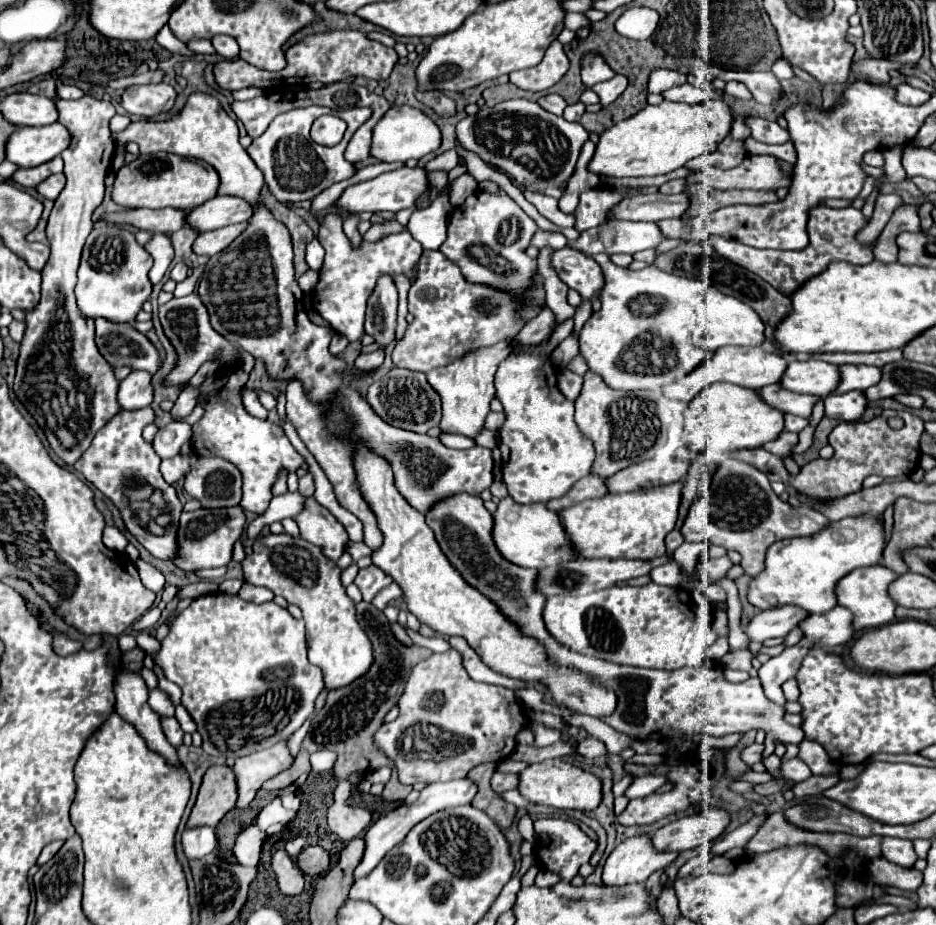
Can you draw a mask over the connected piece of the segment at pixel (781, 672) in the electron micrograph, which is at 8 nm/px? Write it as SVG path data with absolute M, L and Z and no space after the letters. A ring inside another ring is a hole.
M801 640L797 646L785 648L779 656L771 658L767 664L763 664L759 668L759 680L763 684L763 690L767 694L767 698L771 698L777 704L785 704L785 696L781 692L781 684L789 678L793 678L793 674L797 672L801 658L803 658L803 650L801 646L805 646L805 642Z

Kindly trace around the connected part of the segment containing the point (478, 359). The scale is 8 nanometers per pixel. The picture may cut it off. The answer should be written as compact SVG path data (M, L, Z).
M497 342L493 346L485 346L479 350L471 350L463 354L461 358L449 362L447 366L433 368L427 372L429 384L439 392L443 400L443 420L441 428L451 434L465 434L469 438L475 438L485 424L485 416L491 412L489 402L495 396L493 378L499 368L499 364L511 354L513 346L509 342Z

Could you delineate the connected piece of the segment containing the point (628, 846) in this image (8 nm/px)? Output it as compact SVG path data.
M651 834L633 836L621 842L603 866L603 882L623 886L627 882L647 882L647 878L677 858L677 852L659 852L651 844Z

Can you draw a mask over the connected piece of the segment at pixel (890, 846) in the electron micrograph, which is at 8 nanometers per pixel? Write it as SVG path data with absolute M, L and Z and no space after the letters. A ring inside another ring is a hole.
M883 838L881 840L881 854L893 864L899 864L903 868L911 868L917 860L917 854L913 850L911 840L901 840L901 838Z

